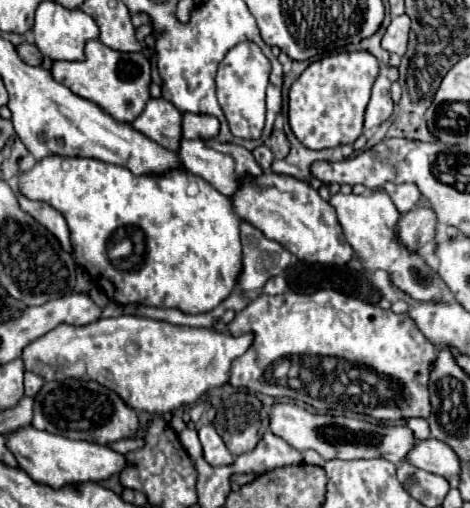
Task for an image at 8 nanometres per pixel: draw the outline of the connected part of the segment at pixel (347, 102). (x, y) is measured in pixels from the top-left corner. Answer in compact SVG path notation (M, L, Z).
M343 52L309 64L289 90L289 124L297 140L311 150L353 144L363 132L363 116L377 74L379 64L369 52Z

